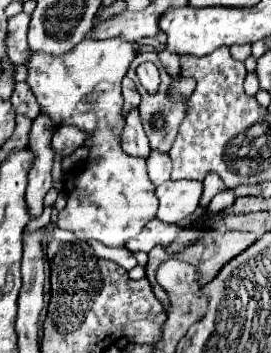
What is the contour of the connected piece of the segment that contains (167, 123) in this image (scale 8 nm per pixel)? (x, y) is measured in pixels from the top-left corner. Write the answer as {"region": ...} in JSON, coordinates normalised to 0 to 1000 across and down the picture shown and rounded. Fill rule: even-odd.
{"region":[[[598,201],[598,252],[576,269],[546,269],[517,229],[502,235],[509,263],[524,269],[524,292],[509,303],[539,388],[554,394],[554,416],[590,433],[620,433],[635,416],[635,399],[649,394],[664,343],[679,337],[679,320],[694,320],[694,280],[649,286],[620,275],[635,224]],[[583,269],[598,286],[583,286]]]}

